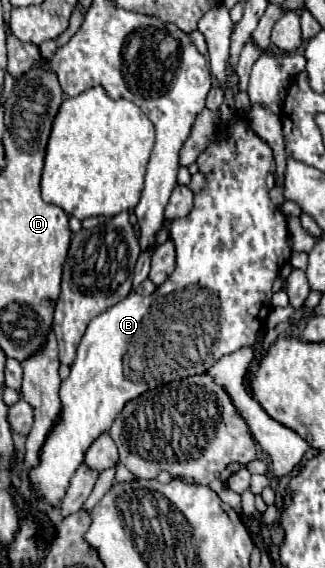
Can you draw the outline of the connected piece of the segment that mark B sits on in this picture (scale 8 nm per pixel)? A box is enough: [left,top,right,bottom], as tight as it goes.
[28,116,292,508]

